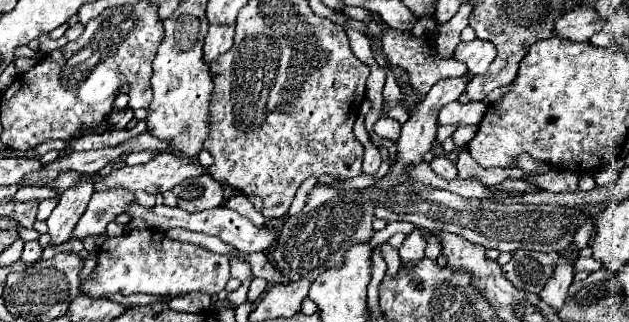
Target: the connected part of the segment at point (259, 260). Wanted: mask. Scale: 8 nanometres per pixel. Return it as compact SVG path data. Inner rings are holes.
M261 252L249 254L247 262L249 262L249 266L251 266L255 278L263 278L263 280L267 280L267 282L271 282L271 284L287 284L287 282L289 282L287 276L281 274L281 270L277 270L277 268L267 260L267 256L261 254Z

